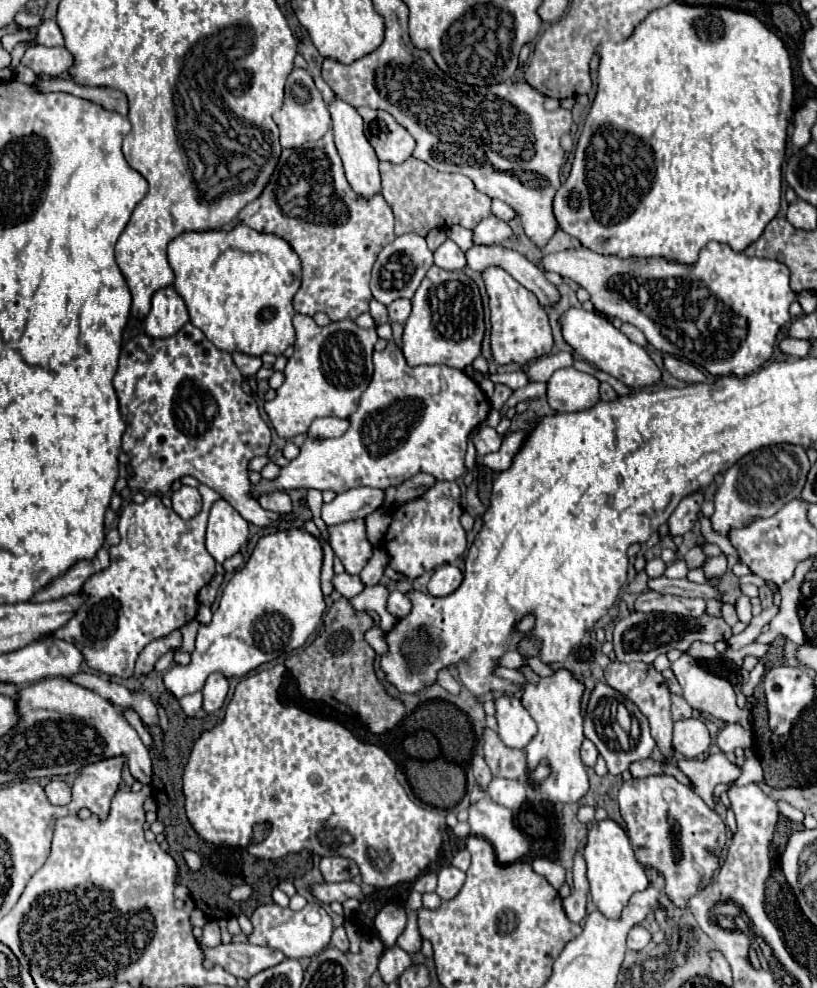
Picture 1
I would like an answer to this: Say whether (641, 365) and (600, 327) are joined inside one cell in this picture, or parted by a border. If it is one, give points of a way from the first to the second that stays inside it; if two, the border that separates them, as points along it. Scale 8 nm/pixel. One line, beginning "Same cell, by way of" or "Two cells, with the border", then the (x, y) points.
Same cell, by way of (627, 350)

